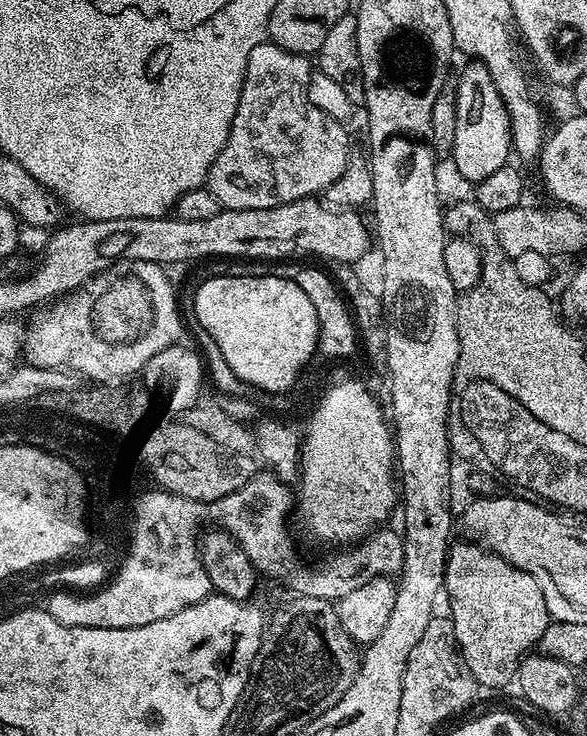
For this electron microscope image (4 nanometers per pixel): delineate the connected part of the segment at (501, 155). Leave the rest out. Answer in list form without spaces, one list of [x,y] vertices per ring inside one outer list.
[[[468,62],[468,65],[460,72],[460,77],[454,80],[456,90],[456,121],[458,127],[454,134],[454,146],[452,147],[451,163],[456,163],[456,172],[464,180],[469,180],[472,186],[479,184],[480,180],[490,178],[494,170],[509,163],[512,147],[512,127],[506,106],[502,102],[502,94],[498,94],[498,86],[494,86],[494,78],[490,78],[490,70],[486,70],[484,64]]]

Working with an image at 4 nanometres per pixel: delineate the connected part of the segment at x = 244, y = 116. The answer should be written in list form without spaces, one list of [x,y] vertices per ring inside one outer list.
[[[271,42],[259,44],[258,46],[254,46],[254,50],[250,50],[250,58],[246,62],[246,74],[242,82],[242,94],[238,98],[238,110],[234,114],[234,122],[230,126],[230,134],[226,138],[226,146],[222,146],[218,158],[214,161],[211,170],[208,172],[206,181],[206,187],[212,191],[212,197],[219,202],[221,209],[266,210],[267,208],[282,206],[295,200],[316,198],[321,194],[327,193],[329,186],[334,182],[338,182],[338,178],[342,178],[342,172],[346,170],[350,159],[350,151],[348,152],[348,132],[334,117],[327,116],[312,101],[312,96],[308,93],[308,83],[312,80],[312,72],[314,76],[314,68],[313,65],[311,68],[308,63],[310,63],[309,57],[299,56],[296,52],[287,52],[285,48],[280,48],[277,44]]]

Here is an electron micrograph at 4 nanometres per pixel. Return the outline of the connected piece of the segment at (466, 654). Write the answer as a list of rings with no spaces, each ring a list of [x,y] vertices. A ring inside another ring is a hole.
[[[453,543],[449,547],[444,571],[444,592],[448,596],[449,608],[447,611],[454,626],[460,657],[466,662],[470,674],[474,674],[477,685],[481,689],[504,688],[515,681],[520,661],[539,645],[542,634],[550,623],[546,599],[538,582],[526,570],[512,565],[479,543],[470,543],[472,544]]]

